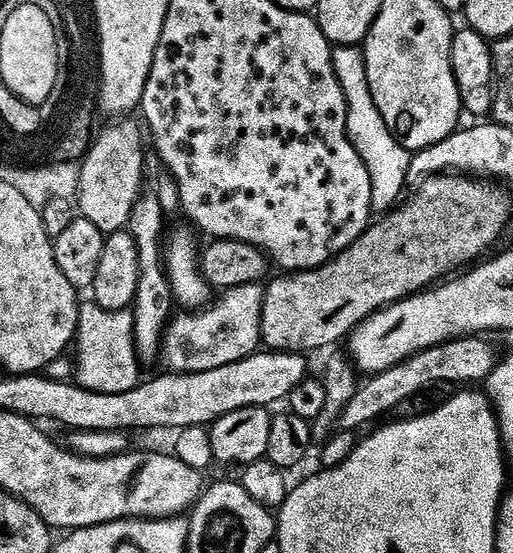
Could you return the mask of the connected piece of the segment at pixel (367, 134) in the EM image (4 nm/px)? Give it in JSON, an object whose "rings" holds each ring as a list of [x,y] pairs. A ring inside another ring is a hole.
{"rings":[[[352,44],[335,47],[334,69],[348,106],[348,138],[352,146],[356,146],[360,158],[364,158],[364,166],[368,166],[368,174],[372,178],[372,206],[375,213],[389,213],[403,199],[402,191],[408,188],[412,154],[395,138],[392,130],[388,130],[388,122],[384,122],[376,101],[372,99],[372,86],[368,86],[365,51]]]}

